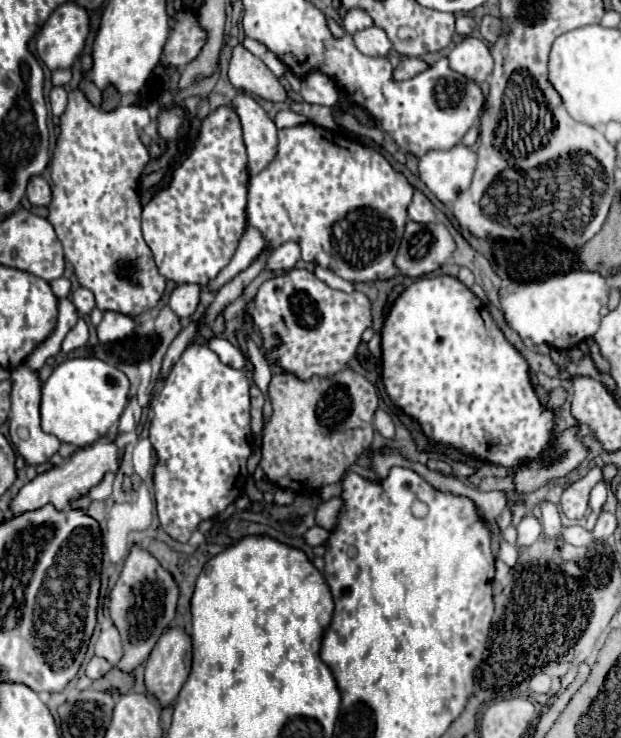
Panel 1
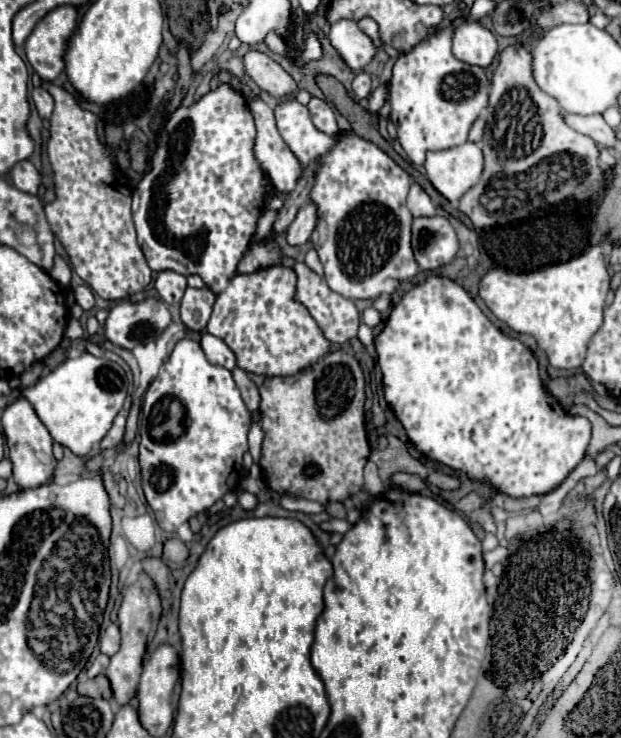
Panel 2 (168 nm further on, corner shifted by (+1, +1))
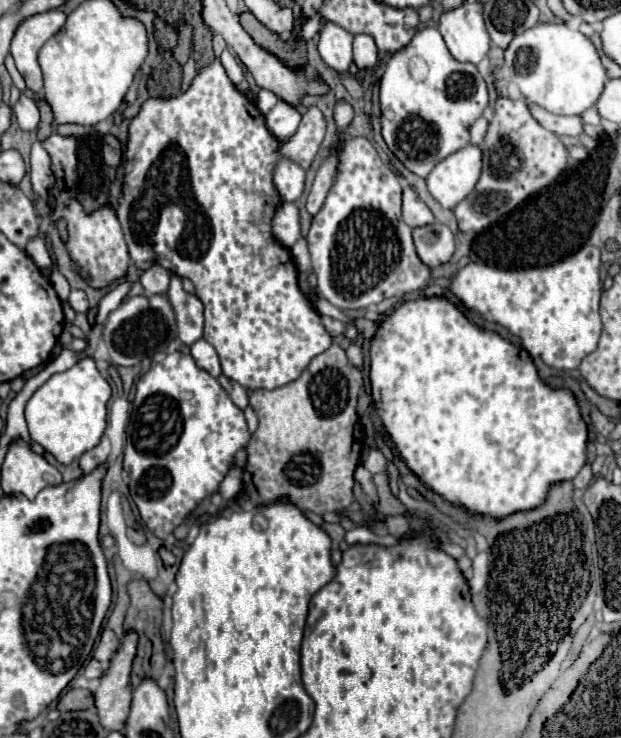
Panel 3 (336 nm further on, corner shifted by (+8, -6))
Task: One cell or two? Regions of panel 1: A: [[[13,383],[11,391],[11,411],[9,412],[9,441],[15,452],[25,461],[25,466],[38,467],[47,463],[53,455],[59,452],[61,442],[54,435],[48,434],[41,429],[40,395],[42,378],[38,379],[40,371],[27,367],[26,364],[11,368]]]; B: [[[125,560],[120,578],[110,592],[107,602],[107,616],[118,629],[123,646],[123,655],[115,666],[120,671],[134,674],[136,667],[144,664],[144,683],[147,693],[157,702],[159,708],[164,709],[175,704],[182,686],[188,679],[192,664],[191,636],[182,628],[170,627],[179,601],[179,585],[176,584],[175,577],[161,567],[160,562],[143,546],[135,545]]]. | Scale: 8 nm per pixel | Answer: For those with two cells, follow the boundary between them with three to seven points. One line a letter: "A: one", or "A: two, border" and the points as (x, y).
A: one
B: two, border (169, 627), (159, 636), (144, 664)

